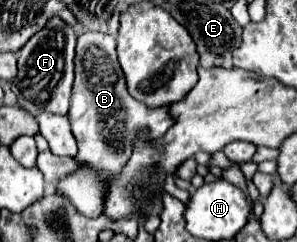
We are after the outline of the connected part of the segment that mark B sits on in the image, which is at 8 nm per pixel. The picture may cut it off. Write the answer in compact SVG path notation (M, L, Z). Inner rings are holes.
M87 32L81 34L75 48L75 84L71 94L69 122L73 136L77 138L77 158L87 166L77 170L71 176L59 180L55 192L71 198L71 204L79 214L87 218L97 218L103 212L103 198L107 194L107 180L111 174L121 172L125 162L131 156L131 146L135 132L143 126L149 128L151 138L159 138L173 124L167 106L147 108L143 102L137 102L125 86L121 66L115 52L115 36L107 32ZM115 124L121 124L119 130L113 130Z

